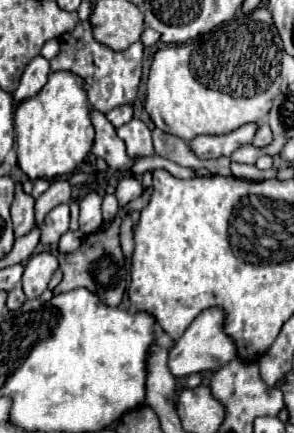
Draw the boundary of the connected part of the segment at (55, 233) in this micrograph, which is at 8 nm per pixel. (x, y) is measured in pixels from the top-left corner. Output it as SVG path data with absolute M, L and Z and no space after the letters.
M59 204L45 216L45 222L41 226L41 242L57 244L67 230L69 230L69 206Z

